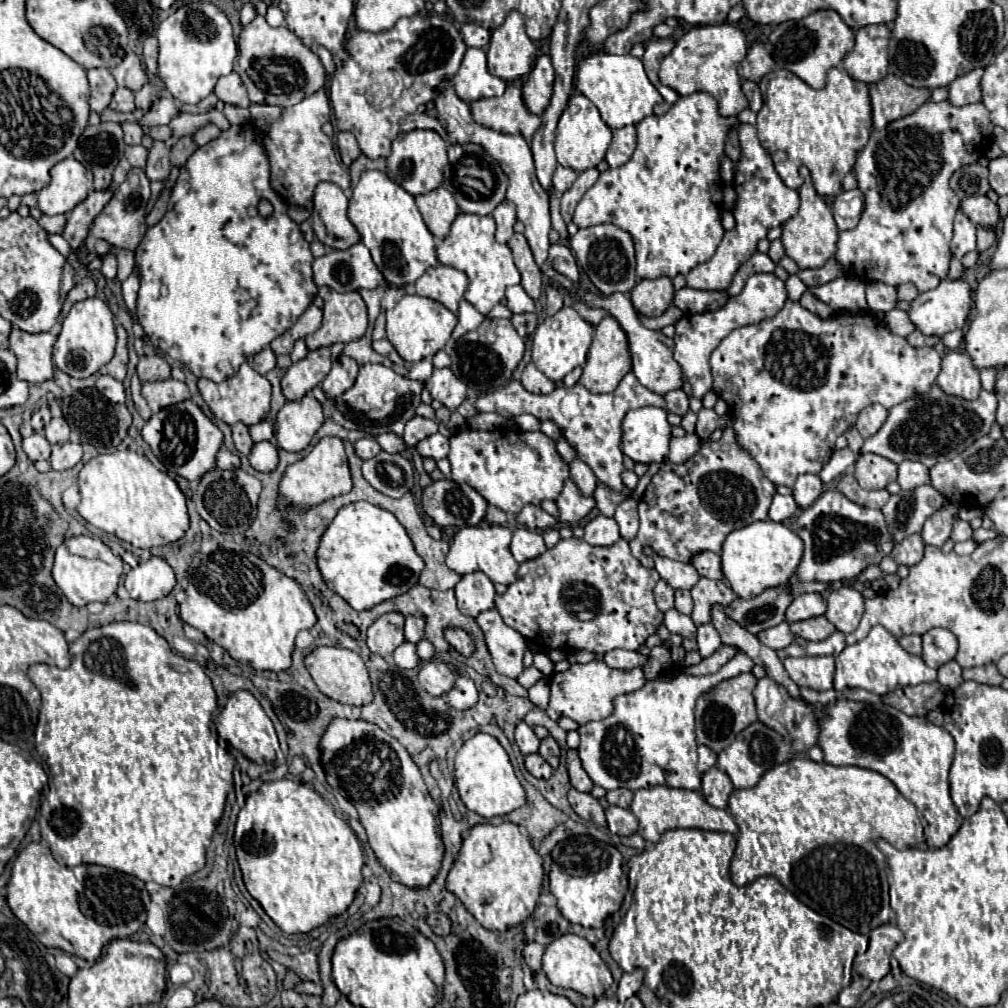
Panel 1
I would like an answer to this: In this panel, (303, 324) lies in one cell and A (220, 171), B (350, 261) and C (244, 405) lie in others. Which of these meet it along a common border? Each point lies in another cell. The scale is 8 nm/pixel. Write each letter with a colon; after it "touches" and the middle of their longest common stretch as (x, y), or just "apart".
A: touches (301, 315)
B: apart
C: apart

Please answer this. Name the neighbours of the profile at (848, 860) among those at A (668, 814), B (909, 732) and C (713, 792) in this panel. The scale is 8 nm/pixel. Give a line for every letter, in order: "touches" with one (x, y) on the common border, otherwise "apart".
A: touches (734, 820)
B: touches (883, 776)
C: touches (728, 799)

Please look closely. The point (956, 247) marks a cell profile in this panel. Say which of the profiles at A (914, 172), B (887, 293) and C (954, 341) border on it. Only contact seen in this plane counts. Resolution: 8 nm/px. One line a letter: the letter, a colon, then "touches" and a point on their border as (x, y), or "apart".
A: touches (952, 235)
B: apart
C: apart

